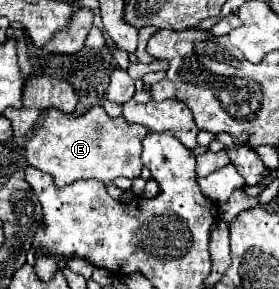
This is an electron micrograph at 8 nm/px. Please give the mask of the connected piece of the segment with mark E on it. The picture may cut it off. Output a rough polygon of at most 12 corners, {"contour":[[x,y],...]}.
{"contour":[[49,108],[27,164],[57,188],[139,178],[149,130]]}

